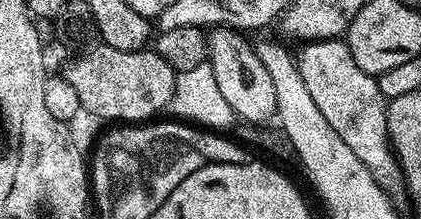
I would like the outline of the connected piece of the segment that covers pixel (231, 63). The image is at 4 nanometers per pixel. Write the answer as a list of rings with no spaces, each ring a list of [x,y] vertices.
[[[215,29],[209,35],[209,62],[221,94],[244,124],[263,125],[276,118],[273,80],[252,46],[246,47],[231,29]]]

